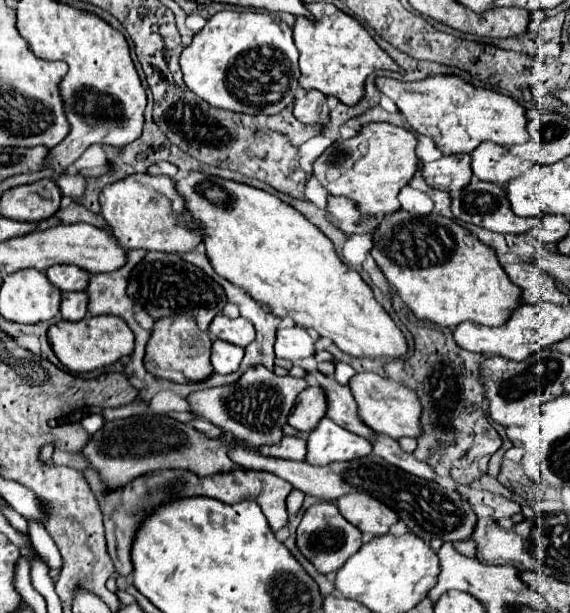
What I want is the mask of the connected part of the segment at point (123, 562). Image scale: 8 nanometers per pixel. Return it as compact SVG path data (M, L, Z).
M93 468L83 470L83 476L87 484L91 486L95 498L99 500L103 518L105 518L105 538L107 538L107 552L115 564L115 570L121 576L129 576L133 572L133 562L131 562L131 546L133 546L133 534L137 532L137 526L161 504L181 500L181 498L191 498L191 496L207 496L221 500L225 504L237 504L241 500L255 500L263 514L269 520L269 526L273 532L281 530L287 524L287 506L285 498L293 490L293 486L279 476L273 476L269 472L255 472L255 470L233 470L225 474L213 474L213 476L197 476L189 470L157 470L143 474L135 478L133 482L109 490L99 482L99 474Z

